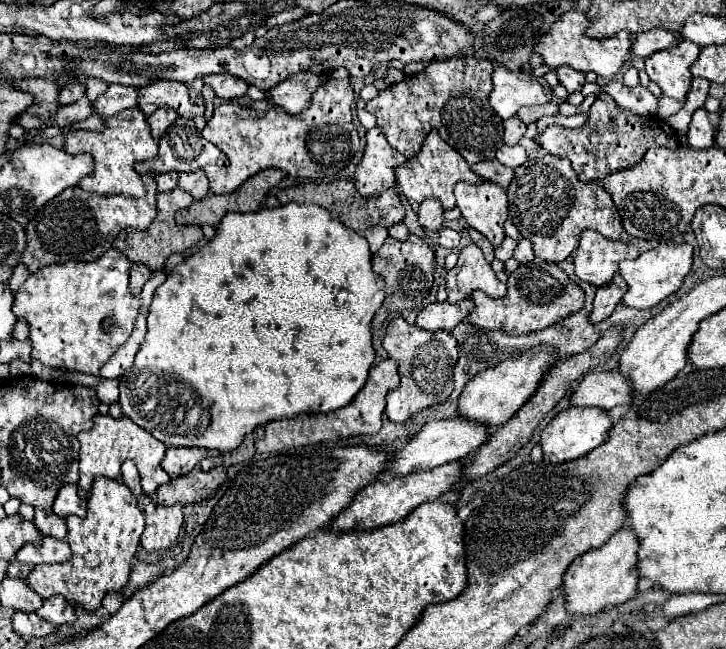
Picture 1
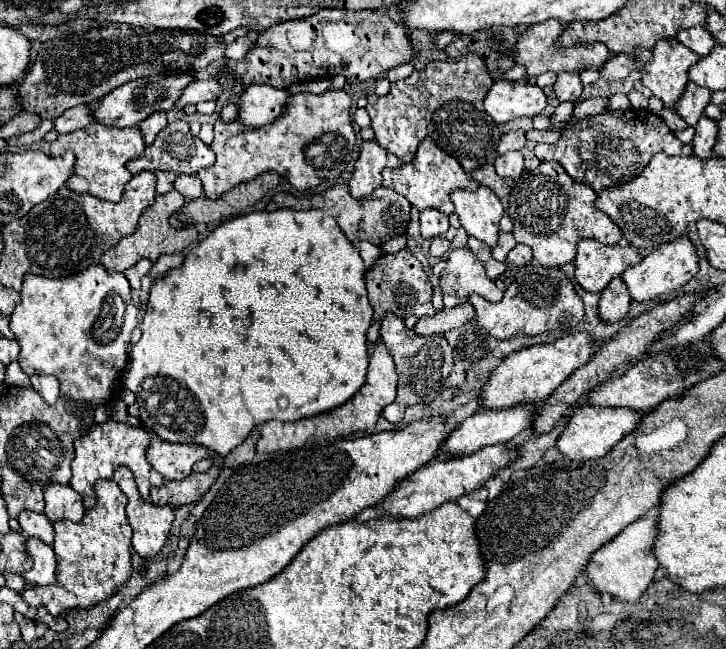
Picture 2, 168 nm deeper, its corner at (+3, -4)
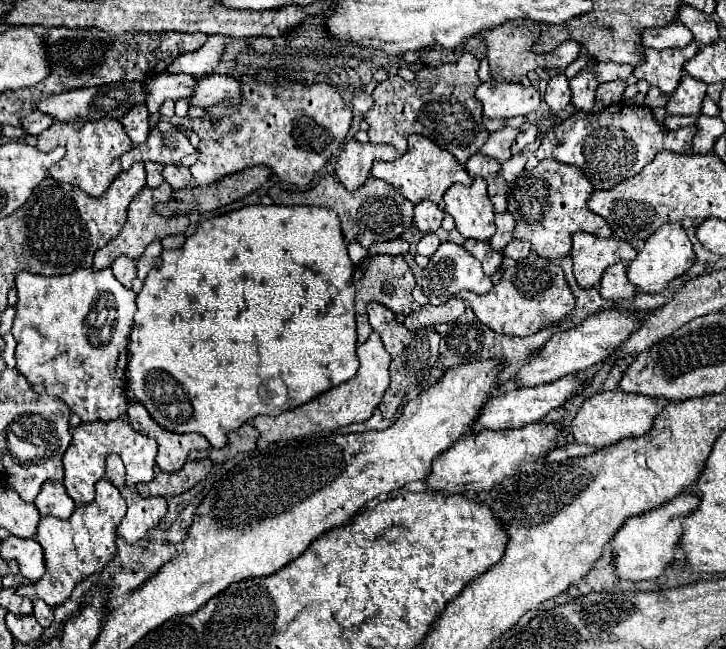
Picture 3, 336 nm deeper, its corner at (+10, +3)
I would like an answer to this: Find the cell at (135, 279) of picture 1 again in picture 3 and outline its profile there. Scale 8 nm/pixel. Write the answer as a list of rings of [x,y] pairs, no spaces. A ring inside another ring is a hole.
[[[119,256],[113,264],[111,270],[115,274],[115,278],[125,286],[131,288],[131,282],[135,280],[135,260],[129,260],[127,256]]]

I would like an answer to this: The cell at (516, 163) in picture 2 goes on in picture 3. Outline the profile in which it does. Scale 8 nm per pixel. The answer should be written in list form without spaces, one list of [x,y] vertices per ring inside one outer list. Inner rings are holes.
[[[523,154],[511,156],[507,162],[501,164],[501,176],[503,176],[507,182],[515,182],[515,180],[521,176],[525,164],[527,164],[527,158],[525,158]]]

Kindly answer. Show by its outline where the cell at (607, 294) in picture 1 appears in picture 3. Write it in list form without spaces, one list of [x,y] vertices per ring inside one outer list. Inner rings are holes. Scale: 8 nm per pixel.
[[[617,262],[605,270],[599,290],[601,296],[609,300],[629,300],[637,294],[637,286],[633,286],[633,282],[627,278],[625,262]]]

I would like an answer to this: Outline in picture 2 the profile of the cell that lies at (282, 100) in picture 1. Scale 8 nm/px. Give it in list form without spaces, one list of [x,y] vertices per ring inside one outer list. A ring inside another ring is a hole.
[[[252,85],[240,99],[238,121],[250,127],[272,123],[284,113],[290,97],[292,93],[286,89],[276,89],[272,85]]]

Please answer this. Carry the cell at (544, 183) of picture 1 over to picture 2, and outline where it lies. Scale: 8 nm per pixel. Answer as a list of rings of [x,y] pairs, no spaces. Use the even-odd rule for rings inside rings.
[[[556,161],[540,163],[532,171],[524,171],[508,195],[508,209],[514,223],[512,235],[518,243],[532,247],[534,259],[544,267],[560,267],[574,261],[576,243],[584,237],[592,237],[604,245],[616,245],[622,237],[618,225],[594,205],[596,193],[584,185],[576,183],[564,167]]]

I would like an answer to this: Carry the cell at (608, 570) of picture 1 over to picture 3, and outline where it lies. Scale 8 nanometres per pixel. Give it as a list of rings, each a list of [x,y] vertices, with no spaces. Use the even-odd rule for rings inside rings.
[[[679,494],[671,502],[645,512],[641,516],[629,518],[619,532],[613,536],[613,554],[619,578],[625,580],[651,580],[657,578],[667,566],[675,560],[675,548],[681,540],[681,520],[689,516],[699,506],[699,498],[695,494]]]

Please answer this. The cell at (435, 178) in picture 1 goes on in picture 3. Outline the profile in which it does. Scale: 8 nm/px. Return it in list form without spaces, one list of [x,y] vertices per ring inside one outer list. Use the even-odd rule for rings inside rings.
[[[419,134],[409,136],[409,148],[403,156],[399,156],[393,162],[375,162],[371,174],[375,178],[381,178],[381,180],[389,182],[391,186],[395,186],[395,190],[403,198],[407,198],[409,202],[419,204],[421,200],[431,200],[439,208],[443,208],[443,194],[451,184],[461,182],[461,184],[469,186],[471,180],[473,180],[467,174],[465,166],[461,166],[447,150],[439,148],[437,144],[433,144],[431,140],[427,140],[425,136],[419,136]]]

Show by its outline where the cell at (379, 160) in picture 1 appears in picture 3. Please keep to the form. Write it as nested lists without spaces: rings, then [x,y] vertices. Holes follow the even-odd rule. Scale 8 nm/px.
[[[355,138],[349,140],[335,164],[335,174],[341,180],[341,184],[351,192],[355,188],[359,188],[369,172],[371,172],[371,164],[375,160],[385,160],[391,162],[399,156],[399,152],[393,146],[383,146],[383,144],[361,144]]]

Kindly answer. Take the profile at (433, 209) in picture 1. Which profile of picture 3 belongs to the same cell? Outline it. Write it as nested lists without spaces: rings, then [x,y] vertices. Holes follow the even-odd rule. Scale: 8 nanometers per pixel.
[[[421,202],[415,206],[415,218],[413,222],[417,224],[417,228],[423,232],[423,234],[431,234],[435,230],[439,230],[441,222],[443,222],[443,216],[445,212],[439,210],[439,206],[435,202]]]

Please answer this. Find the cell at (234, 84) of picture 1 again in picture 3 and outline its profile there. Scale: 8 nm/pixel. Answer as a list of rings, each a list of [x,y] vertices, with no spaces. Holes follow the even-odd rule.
[[[159,72],[147,78],[145,82],[145,106],[149,114],[157,114],[163,100],[181,100],[193,92],[193,84],[197,80],[189,74],[171,74],[171,72]]]

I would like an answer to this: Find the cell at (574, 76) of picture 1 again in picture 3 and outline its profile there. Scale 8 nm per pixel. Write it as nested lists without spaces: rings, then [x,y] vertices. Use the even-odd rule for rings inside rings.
[[[563,72],[549,80],[545,90],[545,102],[551,108],[551,112],[561,112],[569,104],[569,80]]]

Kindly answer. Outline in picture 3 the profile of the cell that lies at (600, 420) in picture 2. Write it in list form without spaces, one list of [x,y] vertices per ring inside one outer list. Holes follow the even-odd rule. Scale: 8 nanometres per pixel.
[[[613,390],[613,392],[599,392],[583,402],[579,408],[579,414],[571,422],[571,434],[573,442],[587,444],[593,448],[605,448],[613,446],[623,438],[637,438],[649,432],[653,428],[653,422],[657,414],[667,406],[665,398],[653,398],[645,394],[629,394],[623,390]]]

